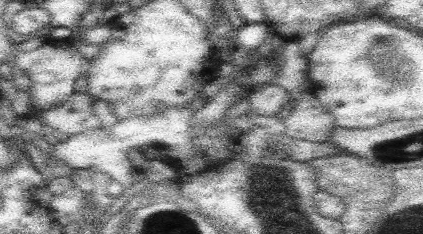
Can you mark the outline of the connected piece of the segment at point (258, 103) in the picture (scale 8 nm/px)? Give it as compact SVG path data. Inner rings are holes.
M273 83L262 87L259 91L251 92L247 99L250 103L249 110L251 112L267 117L276 116L291 100L289 91Z

